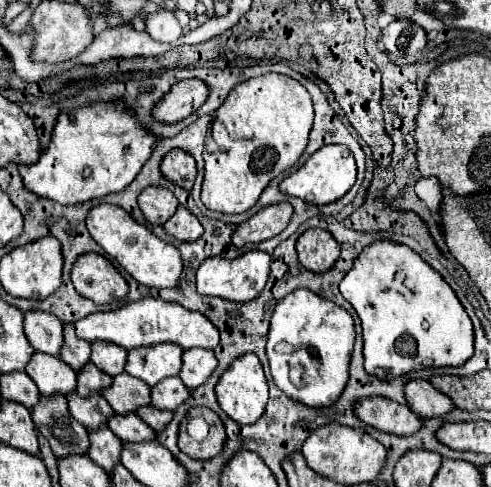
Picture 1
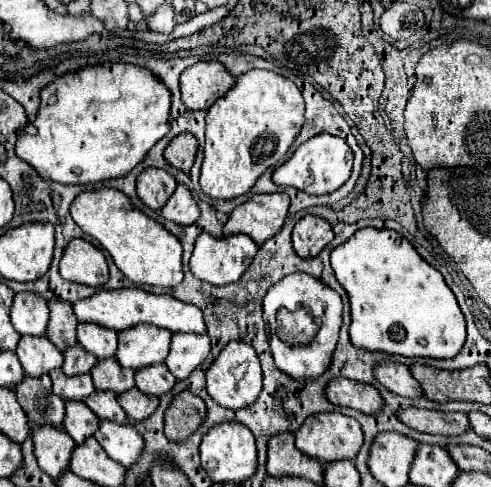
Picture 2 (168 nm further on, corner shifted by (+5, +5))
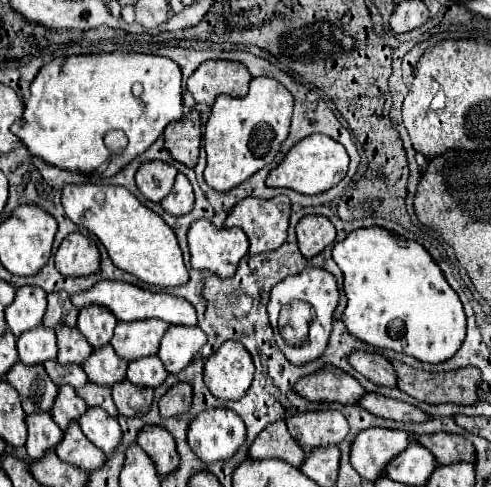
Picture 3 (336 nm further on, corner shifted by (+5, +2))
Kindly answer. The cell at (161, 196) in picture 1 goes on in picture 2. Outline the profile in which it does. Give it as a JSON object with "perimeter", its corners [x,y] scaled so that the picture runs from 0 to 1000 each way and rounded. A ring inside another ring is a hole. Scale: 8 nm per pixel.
{"perimeter":[[[316,343],[295,347],[279,363],[279,400],[312,433],[328,433],[336,413],[352,400],[356,384],[360,384],[356,368],[340,351]]]}

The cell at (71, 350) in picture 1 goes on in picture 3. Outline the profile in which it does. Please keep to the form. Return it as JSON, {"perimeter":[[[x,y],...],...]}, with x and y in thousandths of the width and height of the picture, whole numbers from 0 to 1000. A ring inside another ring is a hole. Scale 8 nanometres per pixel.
{"perimeter":[[[104,600],[96,604],[96,641],[88,649],[88,665],[96,674],[112,674],[124,661],[132,665],[153,665],[157,661],[157,632],[145,624],[141,604],[132,600]]]}

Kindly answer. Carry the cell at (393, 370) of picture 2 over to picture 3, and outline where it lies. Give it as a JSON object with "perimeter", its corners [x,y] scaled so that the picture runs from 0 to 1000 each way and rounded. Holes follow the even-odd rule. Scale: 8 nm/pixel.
{"perimeter":[[[723,719],[711,727],[711,747],[739,768],[747,780],[756,780],[768,793],[809,793],[804,789],[804,760],[788,735],[776,727],[743,723],[743,719]]]}

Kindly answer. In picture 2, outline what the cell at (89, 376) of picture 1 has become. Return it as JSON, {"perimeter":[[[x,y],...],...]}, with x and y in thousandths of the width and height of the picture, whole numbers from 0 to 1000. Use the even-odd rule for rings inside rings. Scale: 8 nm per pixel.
{"perimeter":[[[153,708],[145,717],[128,721],[132,745],[128,745],[128,766],[149,774],[149,770],[169,770],[181,766],[198,749],[198,733],[181,729],[165,708]]]}

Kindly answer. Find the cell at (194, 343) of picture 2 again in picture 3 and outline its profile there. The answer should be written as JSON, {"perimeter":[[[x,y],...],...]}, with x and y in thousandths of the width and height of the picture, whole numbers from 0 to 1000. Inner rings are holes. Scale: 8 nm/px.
{"perimeter":[[[344,669],[328,694],[320,731],[340,764],[369,764],[418,710],[422,690],[405,669]]]}

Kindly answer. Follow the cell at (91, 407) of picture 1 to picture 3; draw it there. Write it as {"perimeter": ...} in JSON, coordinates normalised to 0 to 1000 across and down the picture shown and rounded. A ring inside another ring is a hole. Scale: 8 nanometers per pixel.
{"perimeter":[[[96,739],[88,747],[96,756],[100,776],[112,784],[112,793],[145,789],[149,797],[157,797],[177,784],[177,768],[169,764],[169,756],[161,747],[120,747],[116,739]]]}

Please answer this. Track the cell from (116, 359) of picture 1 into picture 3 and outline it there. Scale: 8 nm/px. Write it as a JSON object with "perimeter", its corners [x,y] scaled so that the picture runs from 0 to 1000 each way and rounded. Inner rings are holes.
{"perimeter":[[[173,628],[161,637],[157,669],[189,715],[206,715],[226,702],[234,665],[238,653],[230,649],[230,641],[214,637],[214,628]]]}

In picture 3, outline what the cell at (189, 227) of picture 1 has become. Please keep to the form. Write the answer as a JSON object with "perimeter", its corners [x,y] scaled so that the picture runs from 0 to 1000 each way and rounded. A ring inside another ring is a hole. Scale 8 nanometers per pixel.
{"perimeter":[[[373,353],[360,357],[356,378],[352,378],[348,394],[336,402],[336,411],[328,415],[328,423],[352,444],[381,439],[393,427],[393,386]]]}

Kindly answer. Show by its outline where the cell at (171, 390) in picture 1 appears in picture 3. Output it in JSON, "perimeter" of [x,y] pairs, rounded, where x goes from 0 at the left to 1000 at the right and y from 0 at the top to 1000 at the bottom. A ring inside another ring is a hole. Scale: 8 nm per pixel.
{"perimeter":[[[316,727],[316,731],[295,731],[295,735],[263,743],[259,776],[279,793],[320,797],[340,776],[340,760],[332,743],[324,739],[324,731]]]}

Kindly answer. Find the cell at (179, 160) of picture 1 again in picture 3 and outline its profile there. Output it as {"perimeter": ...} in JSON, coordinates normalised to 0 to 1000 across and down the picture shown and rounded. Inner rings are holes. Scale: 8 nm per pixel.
{"perimeter":[[[393,222],[369,246],[348,251],[344,263],[336,263],[332,283],[348,320],[360,333],[393,345],[409,304],[409,230]]]}

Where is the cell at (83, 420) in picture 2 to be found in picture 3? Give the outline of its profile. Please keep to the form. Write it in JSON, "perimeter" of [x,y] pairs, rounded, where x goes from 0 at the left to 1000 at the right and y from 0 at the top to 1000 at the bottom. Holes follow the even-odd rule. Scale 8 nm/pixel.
{"perimeter":[[[124,793],[116,801],[116,817],[108,825],[104,854],[124,883],[136,883],[136,871],[145,862],[157,862],[173,842],[177,842],[177,830],[165,817],[157,817],[153,797],[149,793]]]}

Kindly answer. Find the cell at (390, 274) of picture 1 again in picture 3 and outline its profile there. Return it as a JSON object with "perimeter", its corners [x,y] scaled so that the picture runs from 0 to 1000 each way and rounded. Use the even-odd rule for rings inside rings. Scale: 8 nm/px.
{"perimeter":[[[772,464],[731,468],[719,472],[699,497],[678,505],[678,534],[690,542],[703,567],[707,628],[695,653],[719,690],[764,715],[821,723],[878,747],[914,739],[939,715],[939,702],[947,698],[943,624],[931,600],[910,583],[890,538],[857,501]]]}

